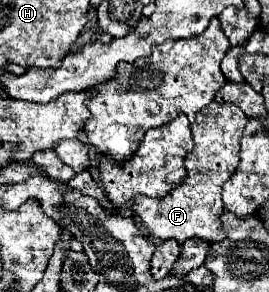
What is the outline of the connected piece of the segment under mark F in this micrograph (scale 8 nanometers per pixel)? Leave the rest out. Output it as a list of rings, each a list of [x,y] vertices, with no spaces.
[[[212,101],[208,107],[198,111],[196,121],[192,123],[192,137],[194,137],[194,151],[186,157],[186,181],[176,187],[164,199],[150,199],[150,197],[134,197],[134,213],[140,217],[142,225],[148,229],[150,235],[166,241],[176,239],[184,243],[186,239],[198,237],[208,243],[222,241],[222,213],[224,203],[220,199],[222,185],[234,175],[240,163],[240,137],[242,129],[248,123],[248,117],[242,109],[232,103],[218,103]]]

